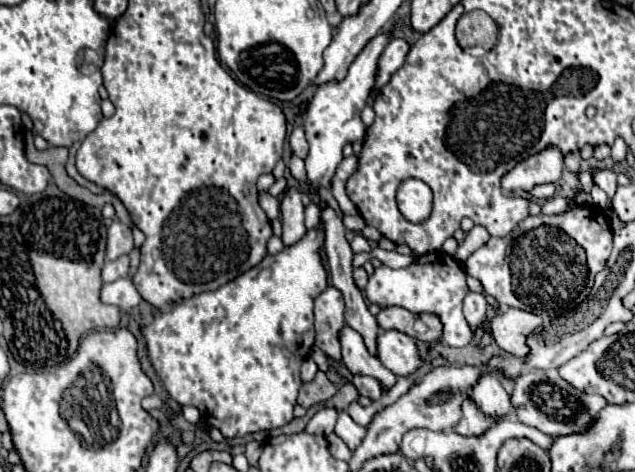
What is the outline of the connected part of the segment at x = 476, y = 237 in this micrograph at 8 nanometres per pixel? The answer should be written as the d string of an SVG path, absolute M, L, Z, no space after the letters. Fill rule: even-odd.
M473 226L473 230L465 236L465 240L459 244L459 250L453 254L453 258L459 263L465 263L467 256L473 254L477 248L481 248L491 236L483 226Z

